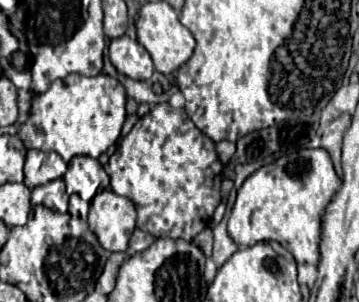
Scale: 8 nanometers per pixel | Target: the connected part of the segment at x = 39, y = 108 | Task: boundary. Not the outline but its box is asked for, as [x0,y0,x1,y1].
[20,74,126,162]

